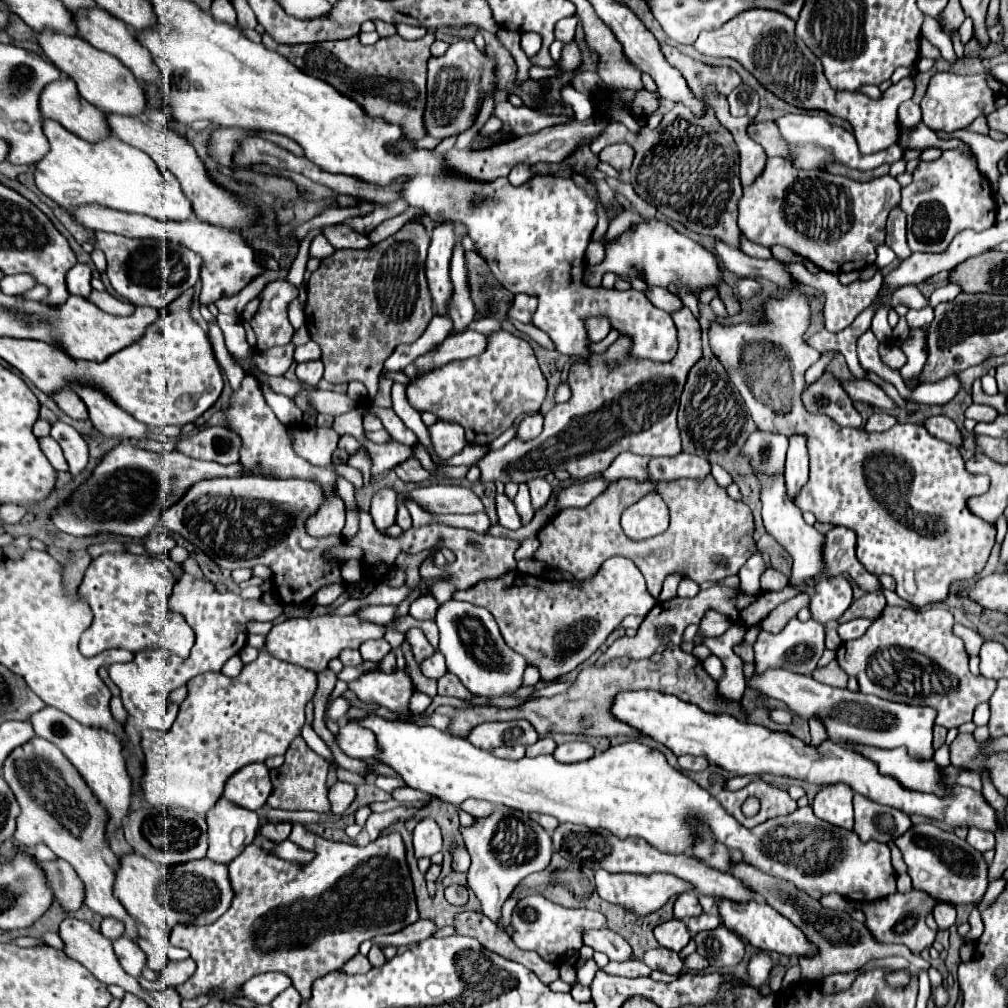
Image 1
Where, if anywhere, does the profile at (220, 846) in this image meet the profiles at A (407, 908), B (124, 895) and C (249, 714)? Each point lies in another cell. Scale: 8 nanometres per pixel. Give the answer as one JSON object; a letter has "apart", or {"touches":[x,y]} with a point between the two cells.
{"A":{"touches":[234,858]},"B":{"touches":[216,861]},"C":{"touches":[214,805]}}

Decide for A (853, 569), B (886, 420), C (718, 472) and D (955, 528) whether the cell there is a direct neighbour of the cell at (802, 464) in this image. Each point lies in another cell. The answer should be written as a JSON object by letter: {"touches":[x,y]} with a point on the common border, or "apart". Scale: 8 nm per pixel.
{"A":"apart","B":"apart","C":"apart","D":{"touches":[808,462]}}

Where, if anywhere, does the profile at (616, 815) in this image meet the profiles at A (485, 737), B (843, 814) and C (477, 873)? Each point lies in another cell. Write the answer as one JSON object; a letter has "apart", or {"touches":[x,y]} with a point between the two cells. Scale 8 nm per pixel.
{"A":{"touches":[477,746]},"B":{"touches":[828,822]},"C":{"touches":[513,809]}}

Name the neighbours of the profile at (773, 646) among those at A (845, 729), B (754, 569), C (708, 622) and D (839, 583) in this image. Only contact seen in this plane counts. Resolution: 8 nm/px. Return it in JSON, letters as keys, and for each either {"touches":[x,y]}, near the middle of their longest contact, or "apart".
{"A":{"touches":[783,668]},"B":"apart","C":"apart","D":{"touches":[818,620]}}

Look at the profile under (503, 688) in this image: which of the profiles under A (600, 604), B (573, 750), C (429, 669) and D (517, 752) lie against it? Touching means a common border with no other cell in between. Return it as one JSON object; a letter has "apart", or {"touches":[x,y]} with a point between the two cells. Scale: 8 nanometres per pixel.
{"A":{"touches":[498,627]},"B":"apart","C":{"touches":[444,659]},"D":"apart"}

